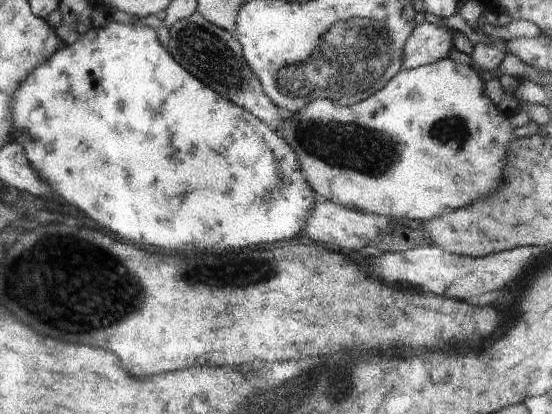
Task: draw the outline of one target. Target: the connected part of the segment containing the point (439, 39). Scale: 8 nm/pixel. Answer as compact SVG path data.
M425 21L417 24L405 42L403 68L415 69L445 59L454 50L452 29Z

